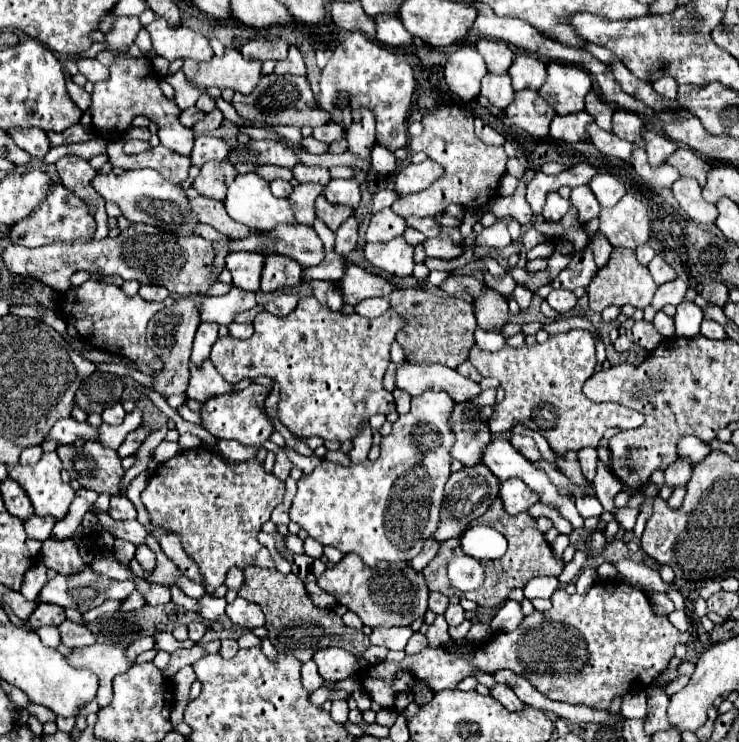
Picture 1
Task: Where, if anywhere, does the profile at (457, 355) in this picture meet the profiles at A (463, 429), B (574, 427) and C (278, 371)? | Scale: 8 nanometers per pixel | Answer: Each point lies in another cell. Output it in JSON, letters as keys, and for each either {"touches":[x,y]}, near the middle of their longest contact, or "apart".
{"A":"apart","B":{"touches":[469,352]},"C":{"touches":[402,323]}}

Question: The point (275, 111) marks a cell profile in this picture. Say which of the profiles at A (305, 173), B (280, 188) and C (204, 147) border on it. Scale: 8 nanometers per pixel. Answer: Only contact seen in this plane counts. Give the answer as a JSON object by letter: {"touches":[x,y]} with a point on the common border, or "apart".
{"A":"apart","B":"apart","C":"apart"}

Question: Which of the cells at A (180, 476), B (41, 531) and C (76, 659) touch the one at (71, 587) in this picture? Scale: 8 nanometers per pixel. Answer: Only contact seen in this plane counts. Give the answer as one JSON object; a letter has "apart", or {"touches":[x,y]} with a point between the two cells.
{"A":"apart","B":"apart","C":"apart"}

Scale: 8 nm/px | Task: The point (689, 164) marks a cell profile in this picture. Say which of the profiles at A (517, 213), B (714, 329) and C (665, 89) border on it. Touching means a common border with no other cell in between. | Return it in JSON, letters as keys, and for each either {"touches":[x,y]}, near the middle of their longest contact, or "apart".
{"A":"apart","B":"apart","C":"apart"}

